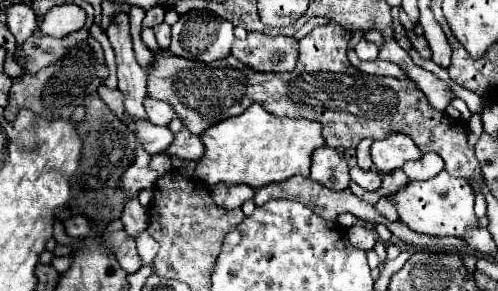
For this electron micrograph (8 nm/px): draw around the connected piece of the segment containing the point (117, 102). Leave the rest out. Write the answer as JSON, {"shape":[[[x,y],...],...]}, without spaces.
{"shape":[[[99,87],[99,95],[101,95],[101,99],[105,101],[105,105],[107,105],[115,115],[121,117],[121,115],[125,113],[125,109],[123,109],[123,95],[121,95],[119,89],[111,91],[111,89],[107,89],[107,87]]]}

